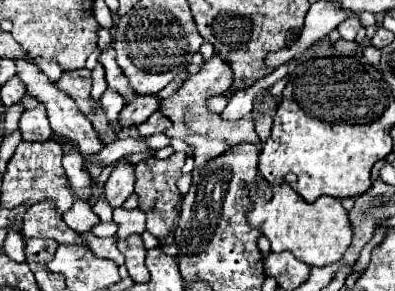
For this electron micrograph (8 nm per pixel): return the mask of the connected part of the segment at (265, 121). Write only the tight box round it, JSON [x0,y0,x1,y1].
[255,114,273,142]

